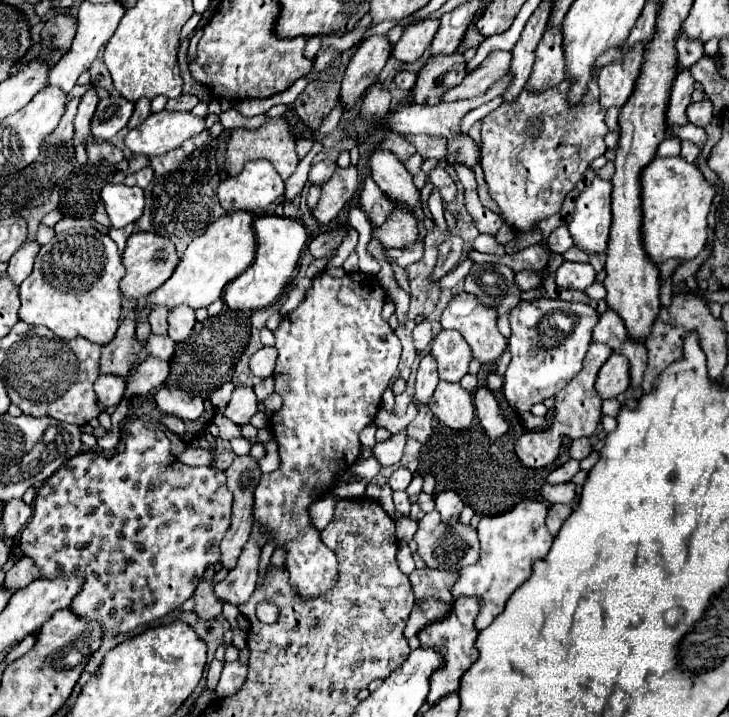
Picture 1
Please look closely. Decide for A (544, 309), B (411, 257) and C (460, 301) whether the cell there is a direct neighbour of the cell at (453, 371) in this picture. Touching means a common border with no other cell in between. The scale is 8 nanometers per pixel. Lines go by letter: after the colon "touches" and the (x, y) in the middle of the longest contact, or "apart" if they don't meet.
A: apart
B: apart
C: touches (464, 339)

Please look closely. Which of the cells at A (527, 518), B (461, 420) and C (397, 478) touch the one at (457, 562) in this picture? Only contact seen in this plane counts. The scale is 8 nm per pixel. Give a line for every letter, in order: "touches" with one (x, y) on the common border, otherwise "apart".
A: touches (478, 552)
B: apart
C: apart

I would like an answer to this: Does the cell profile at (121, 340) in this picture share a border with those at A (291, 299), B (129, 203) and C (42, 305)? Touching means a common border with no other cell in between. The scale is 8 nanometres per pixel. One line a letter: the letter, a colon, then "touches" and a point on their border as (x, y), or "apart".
A: apart
B: apart
C: touches (113, 337)

